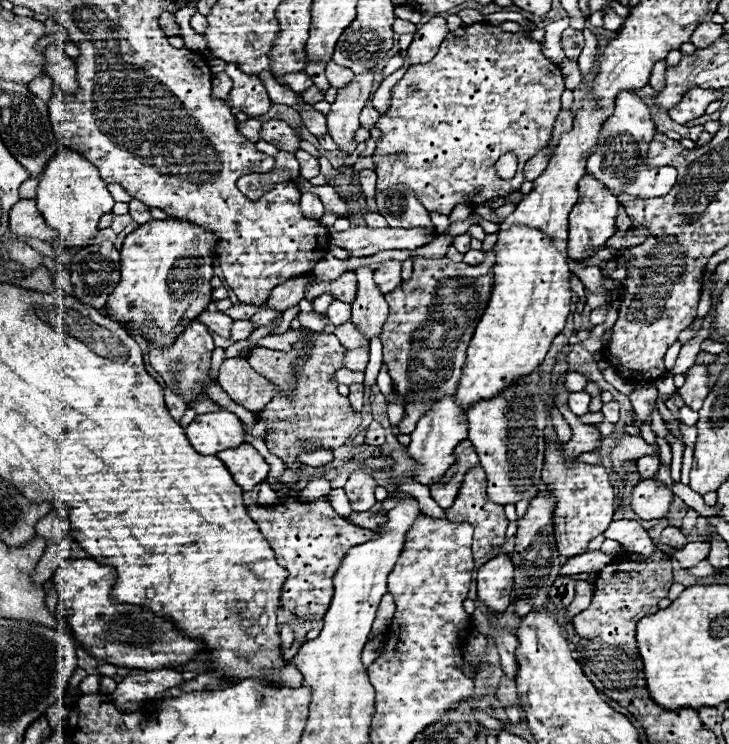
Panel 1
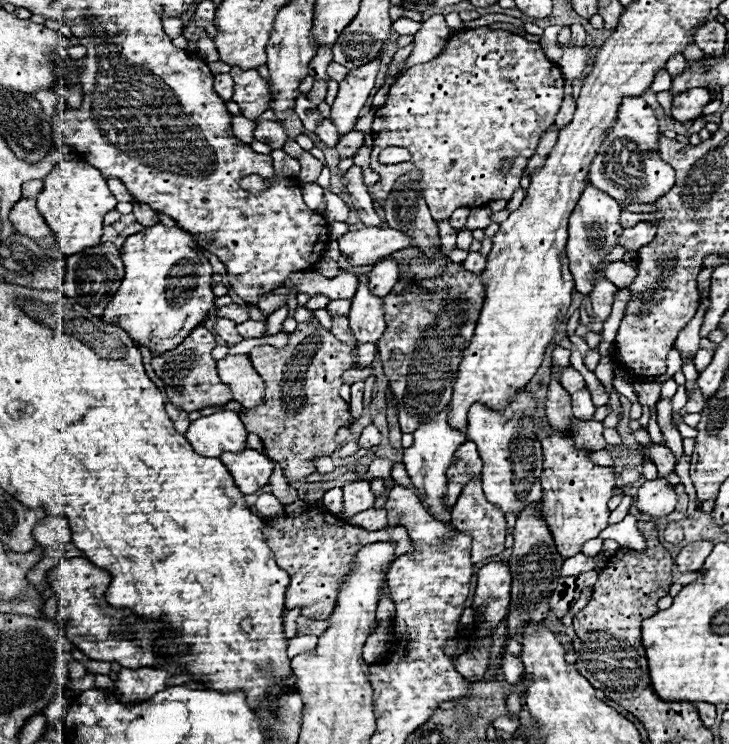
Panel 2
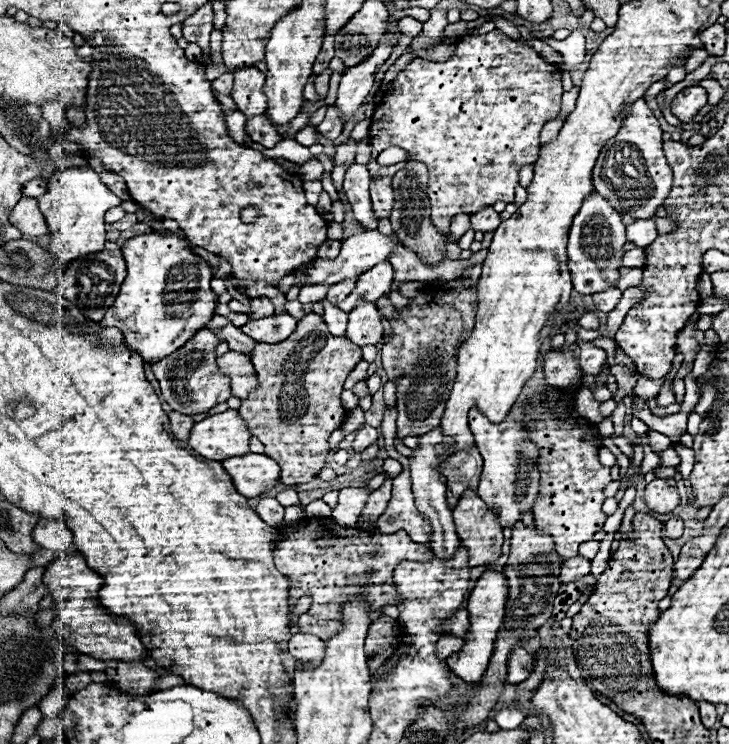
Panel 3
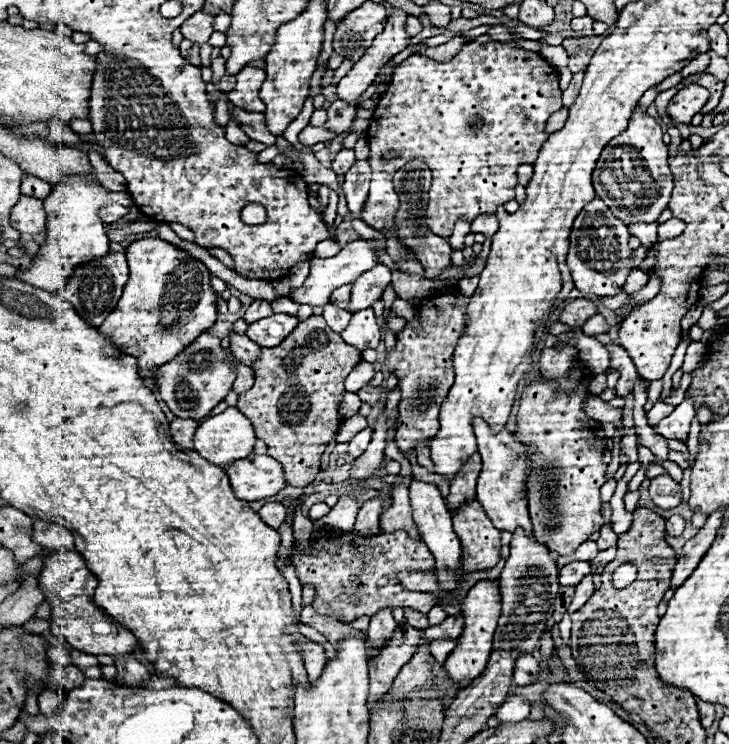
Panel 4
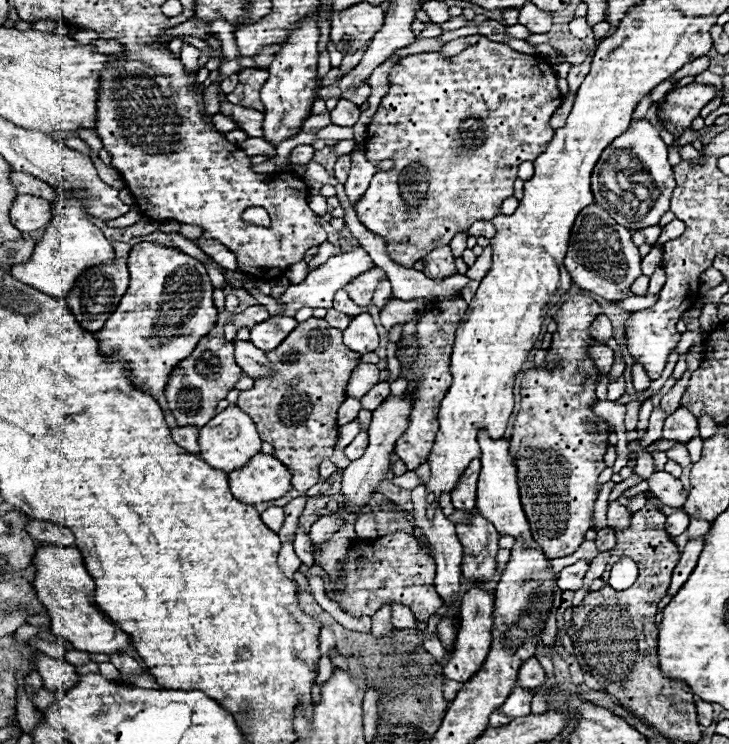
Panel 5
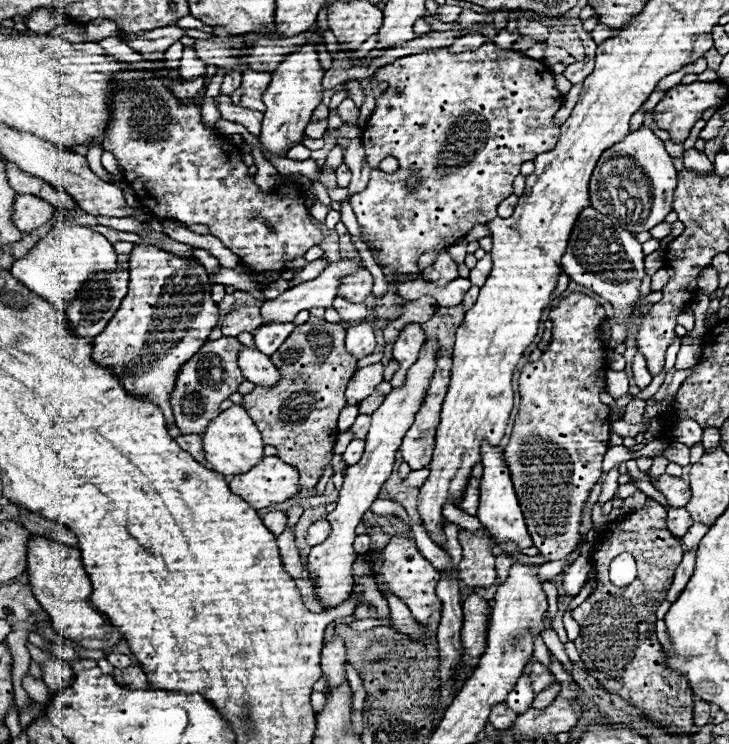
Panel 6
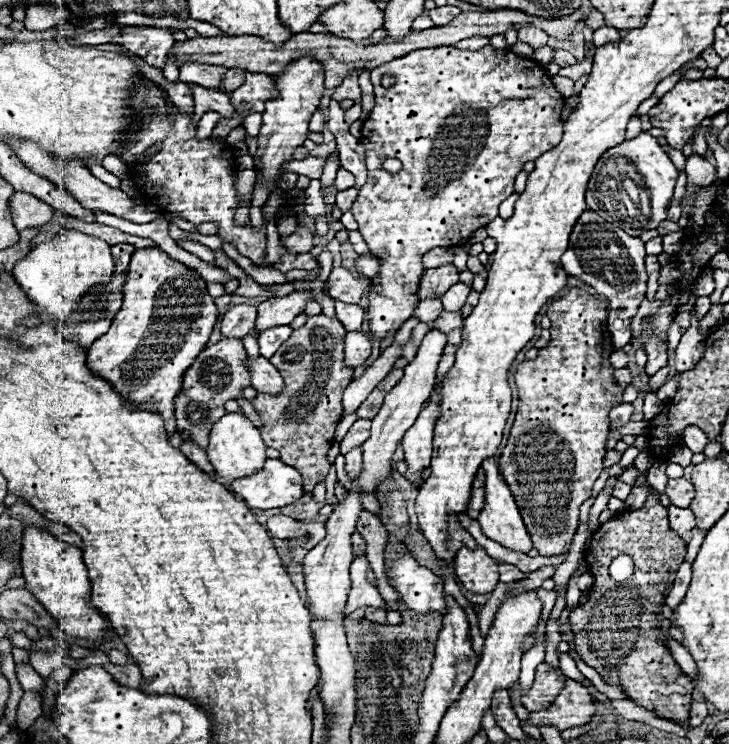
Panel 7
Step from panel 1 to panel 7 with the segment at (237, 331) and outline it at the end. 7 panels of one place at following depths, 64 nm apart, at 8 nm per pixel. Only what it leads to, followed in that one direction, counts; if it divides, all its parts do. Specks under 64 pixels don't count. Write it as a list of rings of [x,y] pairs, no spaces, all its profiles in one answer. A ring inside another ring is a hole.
[[[274,326],[274,328],[268,328],[264,332],[258,334],[258,344],[260,344],[260,354],[264,358],[270,358],[278,346],[282,346],[282,342],[286,342],[286,338],[292,334],[292,328],[290,326]]]

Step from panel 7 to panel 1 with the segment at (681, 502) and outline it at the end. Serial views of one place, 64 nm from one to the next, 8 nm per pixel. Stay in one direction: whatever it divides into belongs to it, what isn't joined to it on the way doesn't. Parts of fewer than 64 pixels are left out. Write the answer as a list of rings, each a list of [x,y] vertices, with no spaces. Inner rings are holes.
[[[642,480],[630,494],[630,508],[642,520],[656,520],[668,514],[672,498],[672,490],[668,490],[660,480]]]

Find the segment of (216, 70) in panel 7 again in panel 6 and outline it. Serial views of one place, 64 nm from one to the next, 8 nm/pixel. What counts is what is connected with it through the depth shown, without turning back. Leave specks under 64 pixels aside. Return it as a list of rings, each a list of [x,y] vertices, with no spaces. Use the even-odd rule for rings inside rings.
[[[180,62],[180,74],[184,80],[192,80],[200,74],[206,74],[206,64],[204,62]]]

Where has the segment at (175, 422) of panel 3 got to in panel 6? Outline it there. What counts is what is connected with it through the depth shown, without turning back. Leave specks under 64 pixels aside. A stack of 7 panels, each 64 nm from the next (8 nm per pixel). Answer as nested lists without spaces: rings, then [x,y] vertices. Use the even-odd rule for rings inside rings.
[[[182,434],[182,436],[176,438],[176,442],[178,442],[178,446],[180,446],[182,450],[186,450],[186,452],[192,454],[198,462],[202,462],[204,466],[208,466],[208,464],[206,464],[206,458],[204,458],[204,454],[202,454],[202,440],[200,440],[198,434]]]

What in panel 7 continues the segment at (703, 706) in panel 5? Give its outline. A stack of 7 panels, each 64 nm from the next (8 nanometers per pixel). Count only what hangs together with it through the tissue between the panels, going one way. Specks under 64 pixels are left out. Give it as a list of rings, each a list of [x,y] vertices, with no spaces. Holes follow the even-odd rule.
[[[692,702],[692,710],[690,710],[690,726],[700,726],[700,724],[704,722],[706,716],[708,716],[706,702]]]

